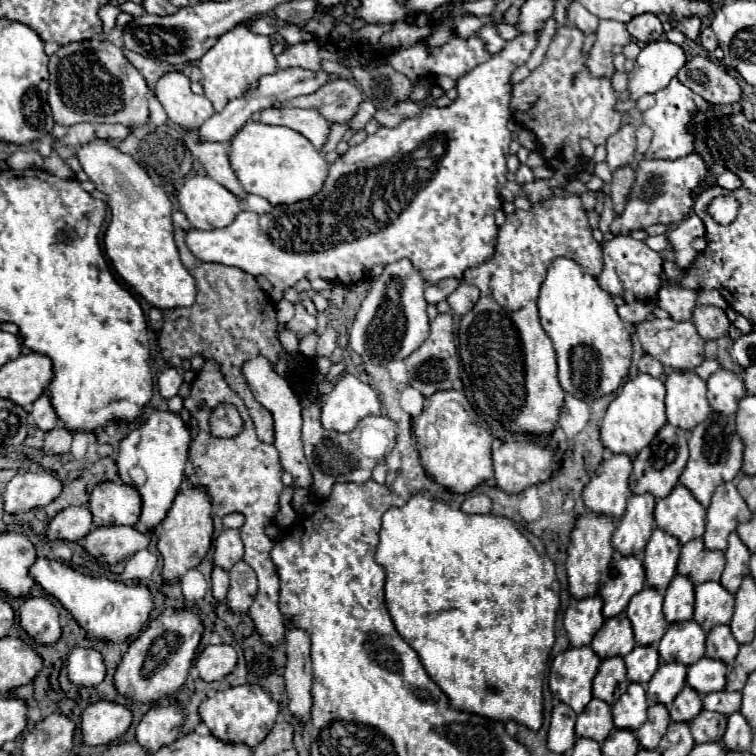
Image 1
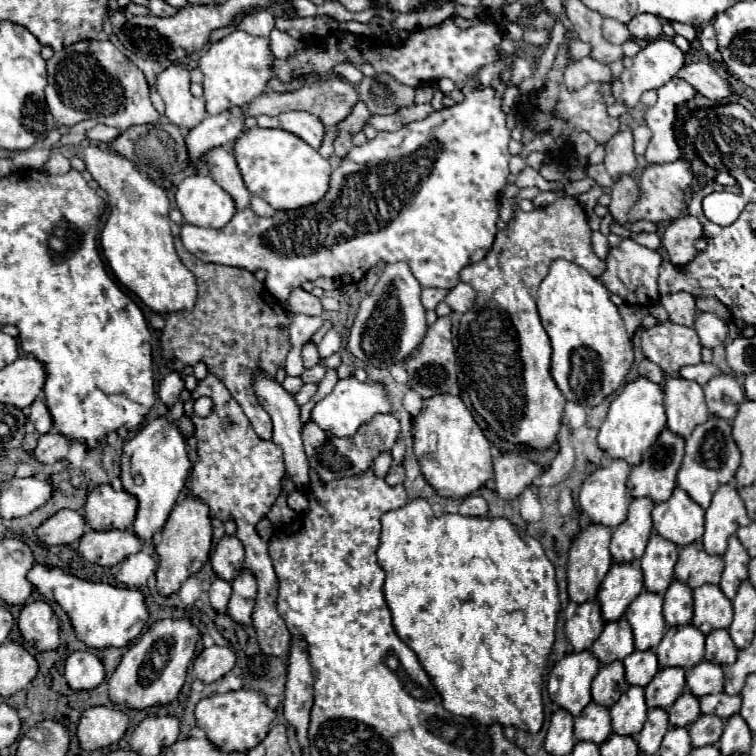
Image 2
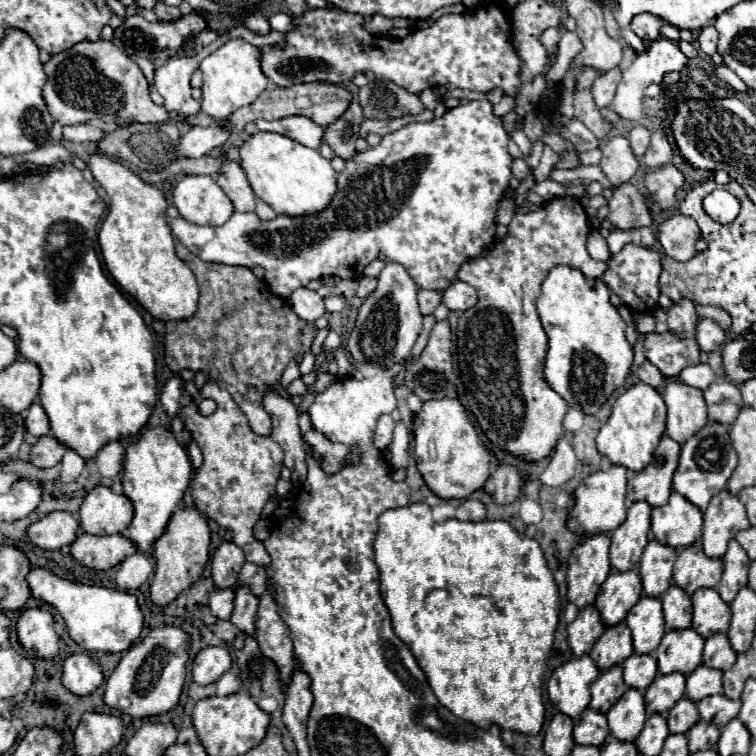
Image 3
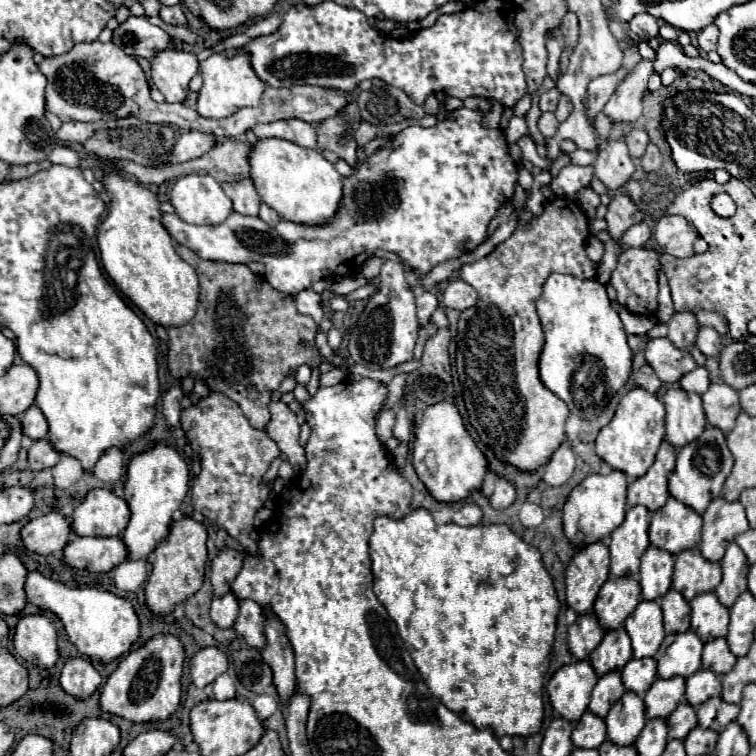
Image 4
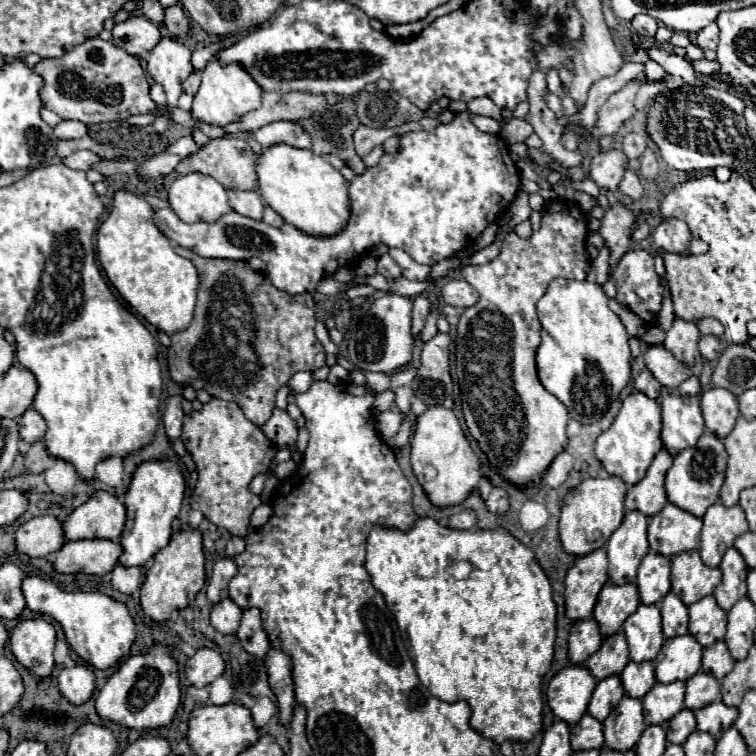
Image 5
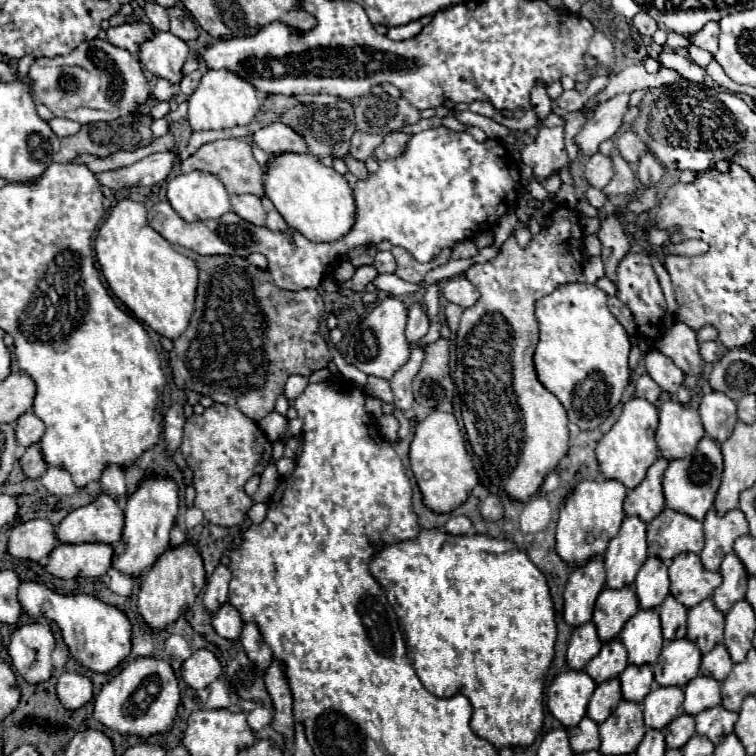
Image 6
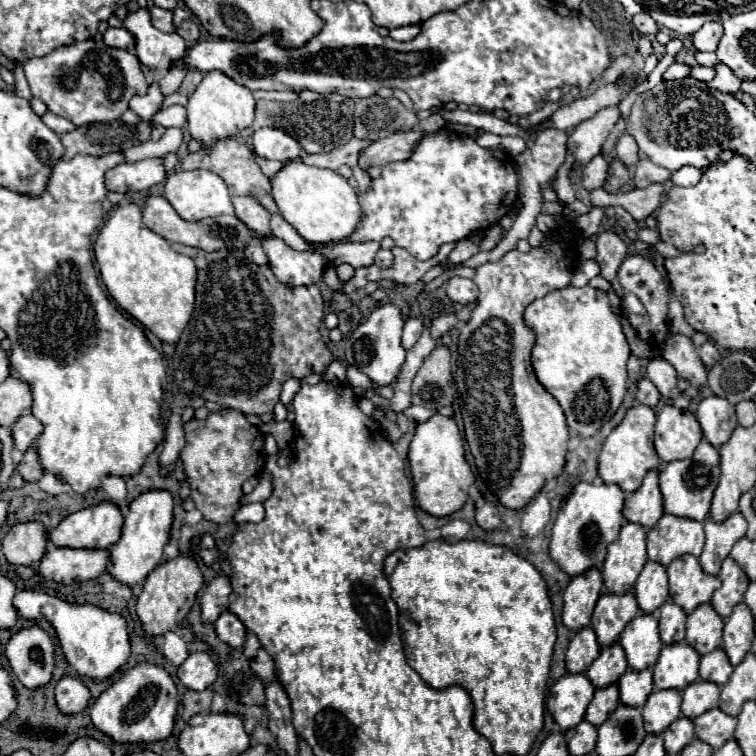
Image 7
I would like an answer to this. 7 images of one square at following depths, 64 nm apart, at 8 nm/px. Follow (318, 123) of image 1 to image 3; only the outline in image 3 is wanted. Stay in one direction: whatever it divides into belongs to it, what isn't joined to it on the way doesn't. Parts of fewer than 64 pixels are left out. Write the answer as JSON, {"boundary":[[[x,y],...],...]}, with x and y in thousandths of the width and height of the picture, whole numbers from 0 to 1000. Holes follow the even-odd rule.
{"boundary":[[[381,153],[376,159],[341,159],[339,161],[339,169],[344,175],[365,175],[365,177],[373,177],[373,180],[381,180],[407,196],[421,196],[423,188],[426,188],[426,177],[429,177],[429,169],[421,167],[421,164],[413,164],[413,159],[402,156],[402,153]]]}

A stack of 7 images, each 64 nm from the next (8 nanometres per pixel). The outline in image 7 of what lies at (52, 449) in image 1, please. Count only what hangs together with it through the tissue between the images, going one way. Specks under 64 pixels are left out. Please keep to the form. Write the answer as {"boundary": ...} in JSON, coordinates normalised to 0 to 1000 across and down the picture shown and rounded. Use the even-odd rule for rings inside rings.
{"boundary":[[[40,590],[34,598],[32,598],[32,606],[29,611],[24,614],[24,627],[34,635],[34,638],[50,638],[56,630],[58,630],[58,622],[50,611],[50,601],[48,601],[48,593]]]}

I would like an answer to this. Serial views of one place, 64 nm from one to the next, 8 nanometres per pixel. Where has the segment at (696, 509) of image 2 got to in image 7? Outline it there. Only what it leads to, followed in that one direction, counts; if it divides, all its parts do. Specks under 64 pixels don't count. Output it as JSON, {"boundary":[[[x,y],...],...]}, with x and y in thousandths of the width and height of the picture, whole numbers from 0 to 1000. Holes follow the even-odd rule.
{"boundary":[[[878,680],[857,704],[857,741],[884,749],[889,741],[915,733],[926,735],[931,725],[931,693],[910,685]]]}

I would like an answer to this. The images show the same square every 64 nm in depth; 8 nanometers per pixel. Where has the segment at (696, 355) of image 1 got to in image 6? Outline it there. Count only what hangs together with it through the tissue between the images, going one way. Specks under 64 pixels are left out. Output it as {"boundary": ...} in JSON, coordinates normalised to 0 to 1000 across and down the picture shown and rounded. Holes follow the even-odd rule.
{"boundary":[[[870,463],[854,468],[854,492],[884,521],[894,521],[905,505],[905,492],[899,492],[899,487]]]}

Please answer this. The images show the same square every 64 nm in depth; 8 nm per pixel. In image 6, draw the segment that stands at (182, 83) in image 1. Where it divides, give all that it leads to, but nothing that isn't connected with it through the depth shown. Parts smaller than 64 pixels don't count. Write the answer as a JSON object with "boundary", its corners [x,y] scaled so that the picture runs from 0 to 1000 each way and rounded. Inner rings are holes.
{"boundary":[[[204,42],[198,53],[185,58],[183,74],[193,93],[233,111],[241,106],[241,85],[249,77],[249,61],[228,42]]]}

